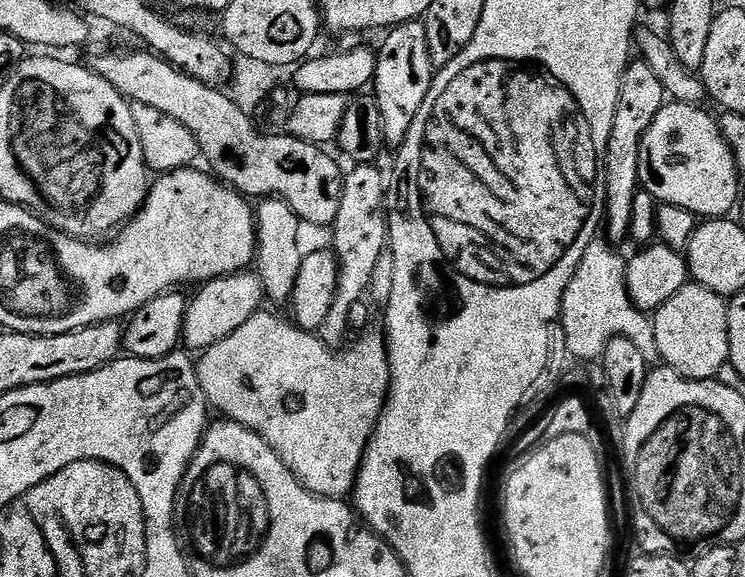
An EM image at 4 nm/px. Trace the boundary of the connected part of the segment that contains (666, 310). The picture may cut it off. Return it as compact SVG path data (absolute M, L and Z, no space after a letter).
M689 282L655 312L652 325L661 361L679 376L687 380L710 380L719 377L722 366L728 363L728 306L725 297L714 294L714 290Z

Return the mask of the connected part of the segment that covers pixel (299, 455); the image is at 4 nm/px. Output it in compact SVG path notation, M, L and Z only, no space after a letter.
M268 311L256 312L254 318L250 318L250 322L244 323L239 330L234 330L234 334L230 334L230 338L222 338L222 342L214 342L214 346L210 346L206 351L199 353L194 364L194 378L200 384L202 396L205 396L220 411L219 415L238 422L249 428L254 434L261 436L270 446L270 450L274 450L274 454L278 454L280 461L294 474L294 478L298 478L298 482L304 489L312 492L315 496L325 496L328 500L347 497L347 492L349 495L356 487L356 475L360 469L364 451L374 434L376 423L384 409L384 402L388 399L390 366L388 365L387 343L379 331L372 330L361 335L357 339L360 341L353 348L345 347L343 350L333 350L320 341L319 335L306 332L303 328L297 328L291 319L285 318L283 320L282 317L275 316L274 313Z

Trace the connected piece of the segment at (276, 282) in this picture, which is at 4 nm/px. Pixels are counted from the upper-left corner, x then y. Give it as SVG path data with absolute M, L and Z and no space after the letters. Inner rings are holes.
M264 198L255 205L256 218L256 258L254 271L260 277L264 295L269 301L291 301L294 294L294 282L298 282L298 270L302 270L305 249L300 249L300 228L302 221L285 200ZM260 204L260 205L259 205Z

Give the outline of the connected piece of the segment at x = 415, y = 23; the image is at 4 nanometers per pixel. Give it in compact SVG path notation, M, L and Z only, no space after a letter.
M423 19L407 20L397 24L394 28L387 29L384 41L376 52L376 78L374 81L374 95L378 102L378 110L382 110L382 130L384 131L384 142L389 149L399 149L400 143L410 134L410 126L422 110L422 102L426 102L426 94L432 85L434 69L430 62L430 46L426 43L426 26Z

